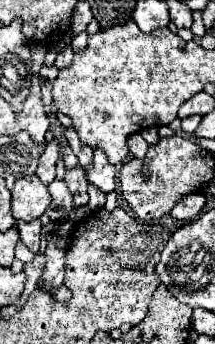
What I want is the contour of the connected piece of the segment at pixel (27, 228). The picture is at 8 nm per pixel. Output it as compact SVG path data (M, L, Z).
M34 219L34 221L30 221L30 223L18 221L16 227L18 227L18 231L20 231L22 243L24 243L32 253L38 253L38 247L40 247L40 231L42 231L40 219Z

